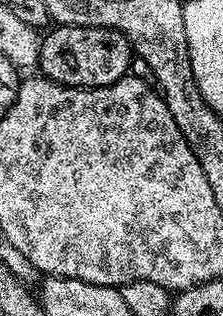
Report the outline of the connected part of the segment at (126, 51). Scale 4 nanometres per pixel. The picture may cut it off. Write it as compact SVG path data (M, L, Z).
M61 24L53 27L49 36L45 35L40 43L39 71L47 79L65 84L71 88L101 88L118 82L123 76L129 75L128 68L134 61L132 43L118 30L113 28L83 28L77 24Z

